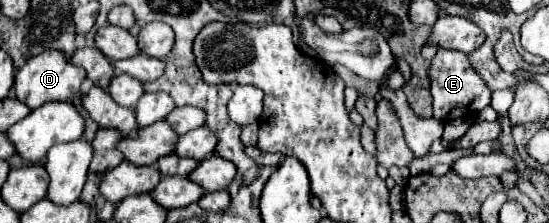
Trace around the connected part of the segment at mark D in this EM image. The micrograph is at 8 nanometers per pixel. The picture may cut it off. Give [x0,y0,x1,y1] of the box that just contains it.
[16,48,86,110]

